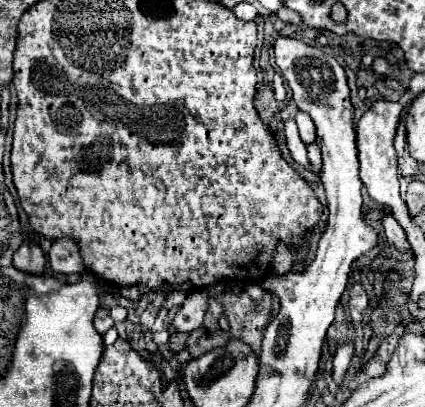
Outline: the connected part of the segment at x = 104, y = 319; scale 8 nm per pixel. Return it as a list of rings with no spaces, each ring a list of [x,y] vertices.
[[[100,308],[98,312],[96,312],[96,316],[94,316],[94,328],[100,332],[100,334],[104,334],[108,328],[112,328],[114,326],[114,320],[110,318],[110,314],[108,314],[108,310],[106,308]]]

